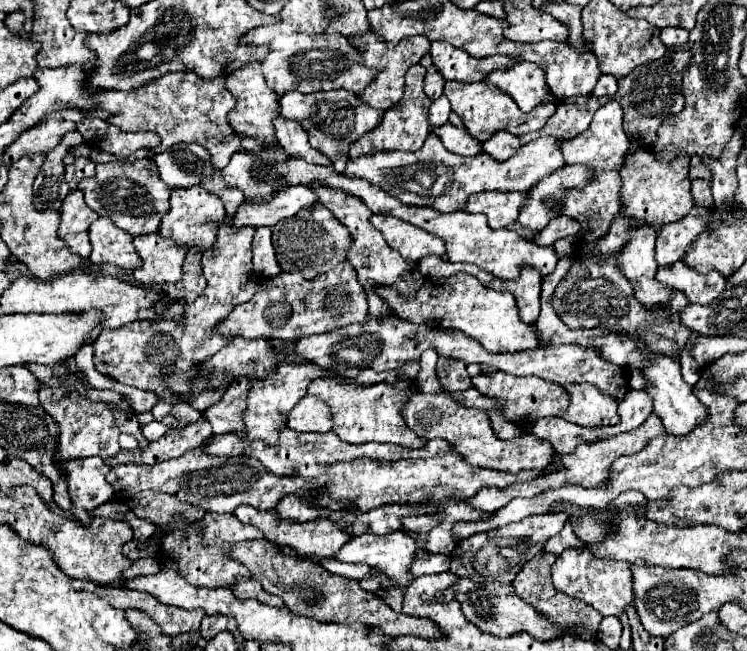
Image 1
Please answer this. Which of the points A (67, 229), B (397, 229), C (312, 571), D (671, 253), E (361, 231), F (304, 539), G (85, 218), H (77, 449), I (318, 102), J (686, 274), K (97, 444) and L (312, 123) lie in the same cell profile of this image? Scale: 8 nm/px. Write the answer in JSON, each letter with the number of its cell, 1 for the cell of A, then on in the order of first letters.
{"A":1,"B":2,"C":3,"D":4,"E":5,"F":6,"G":1,"H":7,"I":8,"J":9,"K":7,"L":8}

